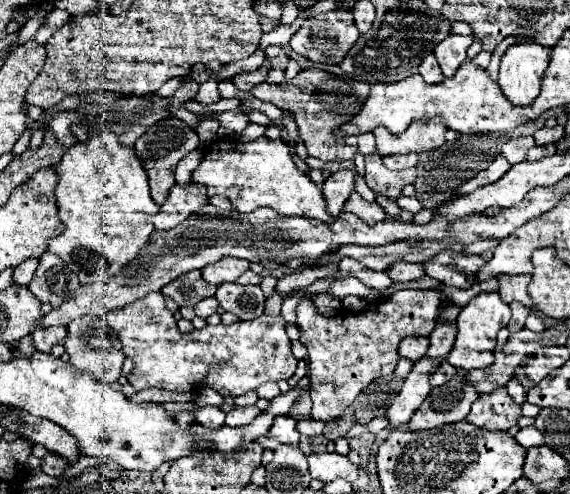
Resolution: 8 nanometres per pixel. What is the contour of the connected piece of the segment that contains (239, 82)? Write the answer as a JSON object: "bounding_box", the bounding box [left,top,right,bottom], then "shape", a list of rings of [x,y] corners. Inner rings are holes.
{"bounding_box":[232,61,271,91],"shape":[[[264,61],[260,68],[253,72],[243,72],[232,78],[232,82],[241,91],[251,91],[254,86],[264,82],[271,69],[269,61]]]}

